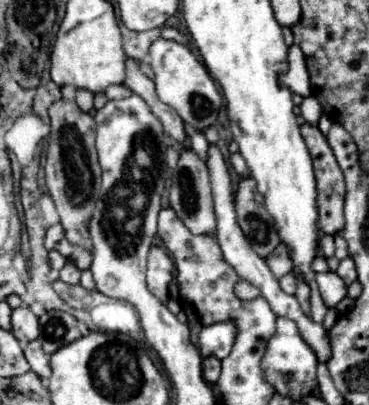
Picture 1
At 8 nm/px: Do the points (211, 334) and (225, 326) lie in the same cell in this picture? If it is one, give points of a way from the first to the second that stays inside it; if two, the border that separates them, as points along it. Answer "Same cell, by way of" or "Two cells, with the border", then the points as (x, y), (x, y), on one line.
Same cell, by way of (218, 329)

